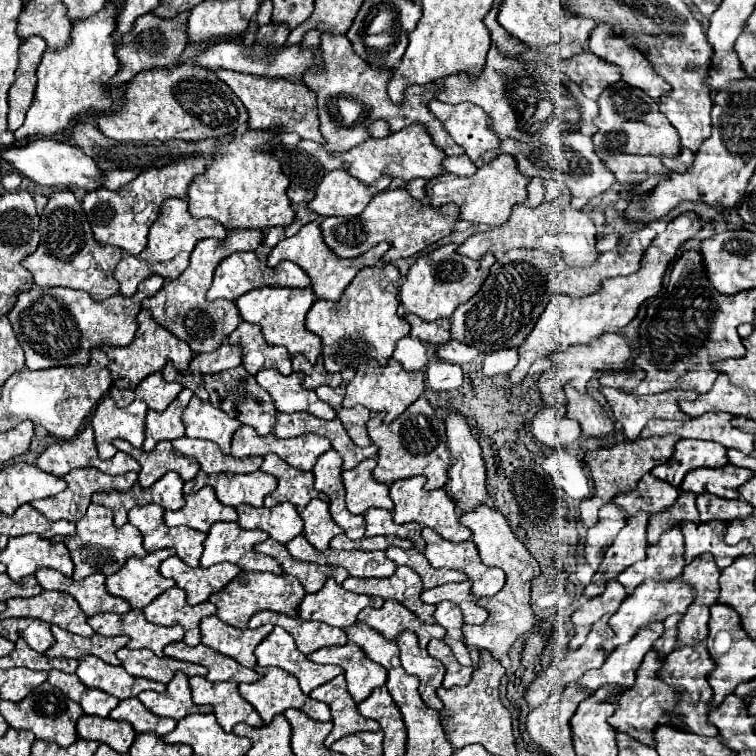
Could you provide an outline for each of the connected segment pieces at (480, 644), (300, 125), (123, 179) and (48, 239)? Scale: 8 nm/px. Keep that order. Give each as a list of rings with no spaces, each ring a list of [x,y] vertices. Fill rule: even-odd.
[[[479,504],[471,512],[461,512],[459,522],[463,526],[471,528],[473,542],[477,544],[477,550],[479,550],[479,556],[481,556],[483,564],[499,566],[507,576],[507,582],[505,582],[501,592],[497,592],[495,596],[489,596],[489,598],[479,598],[479,604],[483,608],[487,608],[487,612],[489,612],[487,622],[479,624],[479,626],[471,626],[471,624],[463,626],[463,634],[465,634],[465,640],[467,640],[469,648],[489,650],[489,652],[493,652],[495,658],[501,658],[503,654],[509,652],[513,642],[523,632],[533,630],[533,624],[537,622],[537,618],[535,618],[535,614],[529,606],[529,590],[531,590],[531,580],[539,574],[539,564],[529,554],[525,544],[517,540],[517,536],[513,534],[507,518],[499,510],[493,510],[487,504]]]
[[[215,70],[217,78],[229,84],[229,88],[239,96],[249,112],[249,128],[263,130],[273,126],[283,126],[283,132],[297,132],[305,140],[323,144],[319,132],[319,114],[317,114],[317,94],[307,88],[301,80],[275,80],[263,76],[247,76],[235,70]]]
[[[114,170],[110,172],[105,172],[103,176],[103,186],[107,190],[115,191],[129,183],[137,176],[136,172],[133,170]]]
[[[57,190],[49,196],[47,206],[41,210],[41,242],[39,248],[27,256],[21,264],[33,274],[39,288],[67,286],[89,292],[95,300],[105,300],[119,292],[119,282],[113,278],[113,268],[123,258],[121,248],[99,244],[93,238],[89,220],[81,208],[81,202],[71,190]]]

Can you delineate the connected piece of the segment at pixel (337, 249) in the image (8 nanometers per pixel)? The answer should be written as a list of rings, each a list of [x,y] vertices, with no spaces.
[[[405,188],[383,190],[371,198],[367,208],[355,218],[323,218],[321,230],[327,246],[341,258],[357,258],[379,242],[387,242],[395,248],[395,260],[409,258],[441,238],[453,232],[453,224],[459,220],[459,208],[451,204],[429,206],[409,196]]]

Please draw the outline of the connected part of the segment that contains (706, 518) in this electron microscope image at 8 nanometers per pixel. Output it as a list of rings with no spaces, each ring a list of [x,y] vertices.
[[[707,494],[697,496],[697,510],[701,514],[701,522],[711,522],[711,520],[731,522],[735,518],[747,518],[755,512],[751,504],[747,504],[745,500],[723,500]]]

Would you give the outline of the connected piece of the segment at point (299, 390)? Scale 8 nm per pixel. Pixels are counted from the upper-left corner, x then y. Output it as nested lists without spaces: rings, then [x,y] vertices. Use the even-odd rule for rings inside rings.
[[[259,370],[255,374],[257,384],[267,390],[275,402],[275,408],[281,412],[309,412],[323,420],[333,420],[335,410],[317,398],[313,390],[305,390],[301,386],[303,372],[291,372],[289,376],[283,376],[277,370]]]

